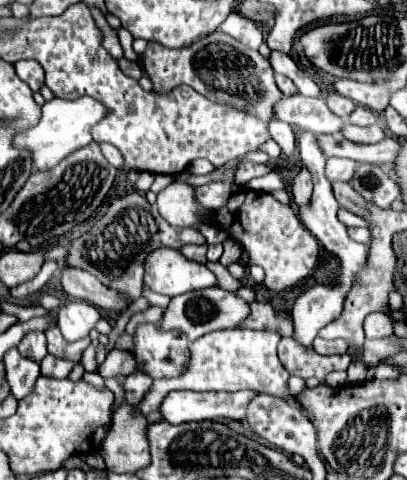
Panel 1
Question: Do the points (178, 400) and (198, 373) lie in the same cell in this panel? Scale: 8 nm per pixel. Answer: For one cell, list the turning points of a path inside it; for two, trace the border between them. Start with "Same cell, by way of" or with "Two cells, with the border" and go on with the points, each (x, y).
Two cells, with the border (159, 410), (162, 401), (166, 398), (166, 395), (170, 393), (170, 391), (190, 390), (199, 392), (236, 392), (241, 390), (252, 390), (256, 393)

